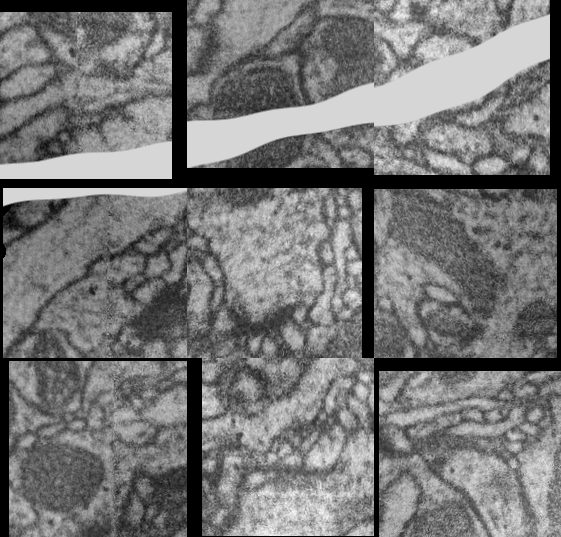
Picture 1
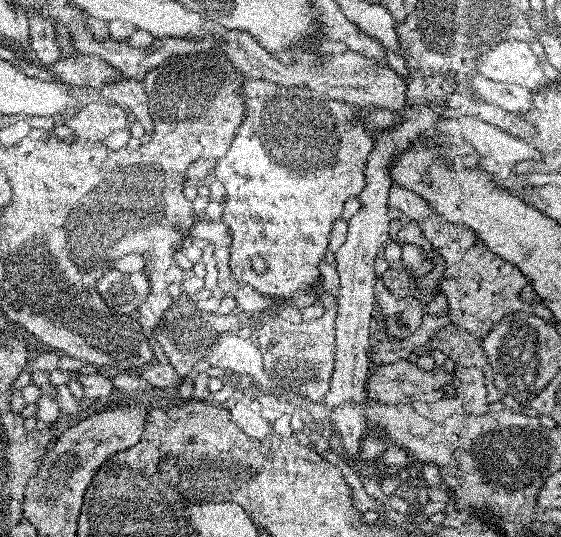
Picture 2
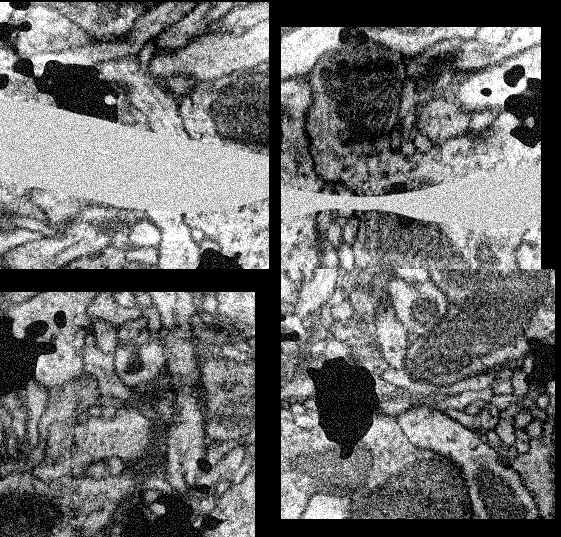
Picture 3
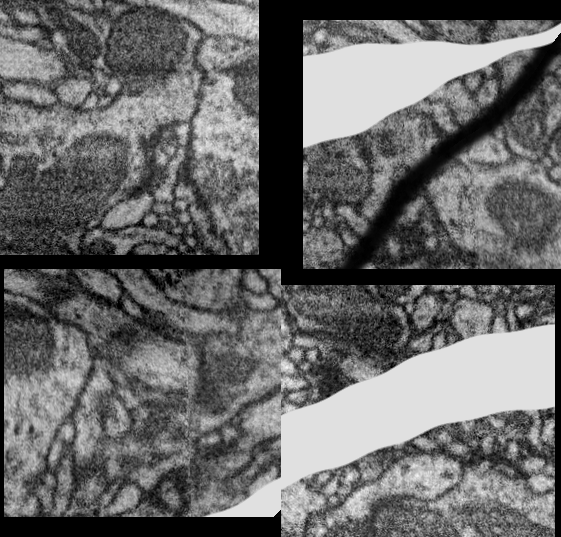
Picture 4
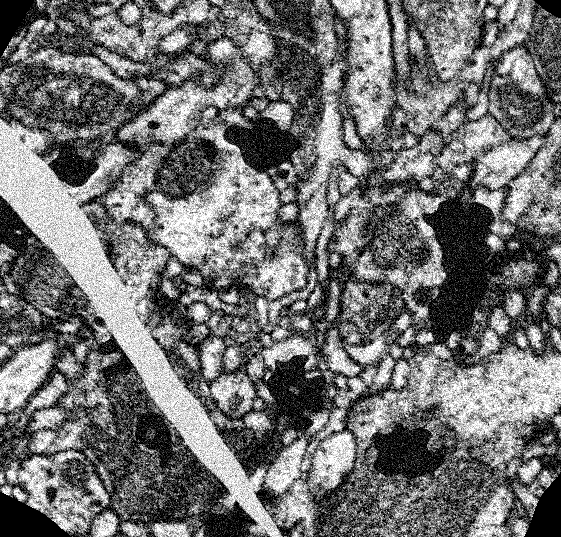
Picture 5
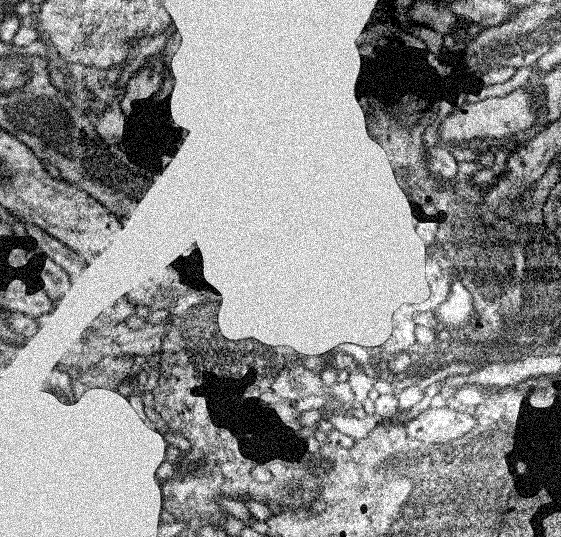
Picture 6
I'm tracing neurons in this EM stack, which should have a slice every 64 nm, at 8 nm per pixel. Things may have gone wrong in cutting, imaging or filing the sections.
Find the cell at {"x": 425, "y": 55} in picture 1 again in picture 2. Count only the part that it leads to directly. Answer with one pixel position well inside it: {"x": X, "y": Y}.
{"x": 88, "y": 71}

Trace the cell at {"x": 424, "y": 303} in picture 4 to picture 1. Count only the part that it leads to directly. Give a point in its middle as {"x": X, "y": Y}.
{"x": 501, "y": 262}

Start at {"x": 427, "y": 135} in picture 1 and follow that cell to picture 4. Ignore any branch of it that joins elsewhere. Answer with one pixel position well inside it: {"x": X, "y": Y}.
{"x": 72, "y": 91}

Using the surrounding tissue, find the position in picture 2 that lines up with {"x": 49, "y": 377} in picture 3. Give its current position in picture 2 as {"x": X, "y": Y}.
{"x": 483, "y": 329}

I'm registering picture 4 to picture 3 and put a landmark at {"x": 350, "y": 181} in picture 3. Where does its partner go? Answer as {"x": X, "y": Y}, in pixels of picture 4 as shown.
{"x": 162, "y": 121}

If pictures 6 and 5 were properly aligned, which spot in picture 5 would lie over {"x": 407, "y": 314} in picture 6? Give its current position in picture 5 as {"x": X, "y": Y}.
{"x": 261, "y": 358}

